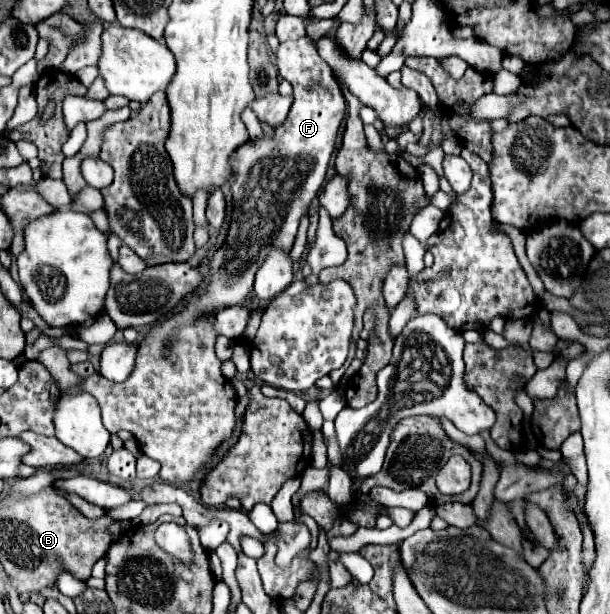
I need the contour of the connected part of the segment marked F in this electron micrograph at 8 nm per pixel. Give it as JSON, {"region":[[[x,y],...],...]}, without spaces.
{"region":[[[305,34],[297,40],[281,42],[275,52],[275,62],[277,62],[279,74],[285,80],[289,80],[289,84],[293,86],[295,102],[285,122],[281,126],[275,126],[273,138],[263,136],[263,138],[247,140],[231,156],[233,216],[231,216],[231,224],[229,224],[223,246],[217,248],[207,258],[209,276],[211,276],[207,290],[201,292],[195,300],[187,302],[187,306],[183,306],[177,314],[173,314],[171,318],[167,318],[165,322],[149,330],[149,334],[139,344],[135,370],[131,372],[131,376],[125,382],[117,384],[95,372],[67,390],[67,394],[79,394],[79,392],[91,394],[99,402],[105,428],[111,434],[119,430],[131,432],[141,452],[161,464],[159,478],[169,484],[179,484],[183,480],[189,480],[209,460],[215,448],[231,436],[235,428],[237,394],[235,394],[233,384],[221,372],[221,360],[215,356],[215,342],[219,336],[213,328],[215,314],[223,308],[251,304],[253,280],[255,280],[255,274],[261,262],[275,248],[281,248],[285,252],[293,248],[301,218],[307,214],[309,204],[315,200],[317,192],[325,184],[329,158],[337,142],[337,130],[345,116],[345,98],[341,94],[341,88],[335,80],[331,66],[323,58],[319,58],[317,40]]]}

